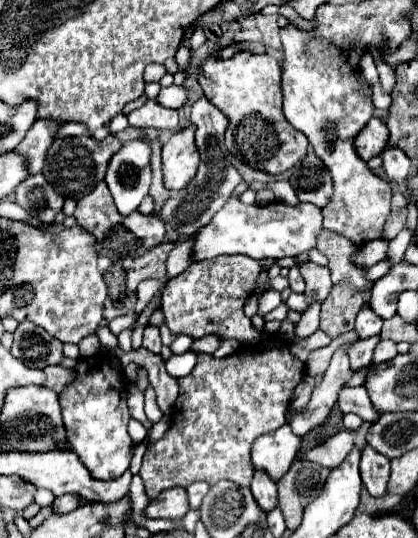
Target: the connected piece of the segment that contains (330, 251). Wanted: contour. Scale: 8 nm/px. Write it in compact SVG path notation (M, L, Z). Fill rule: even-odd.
M321 230L319 238L317 238L317 250L323 252L331 262L333 284L345 282L345 284L359 288L363 294L371 292L371 284L365 280L367 270L363 270L351 262L351 254L355 254L359 248L355 244L351 244L345 236L341 236L337 232Z

